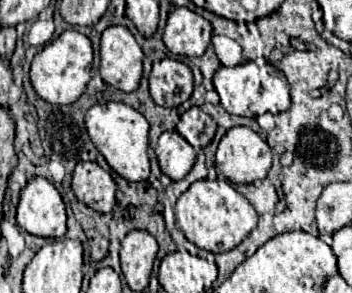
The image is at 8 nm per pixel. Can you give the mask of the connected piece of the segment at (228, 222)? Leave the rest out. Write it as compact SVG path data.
M196 180L176 202L176 224L184 236L208 252L226 252L236 248L258 224L258 214L246 196L226 180Z

